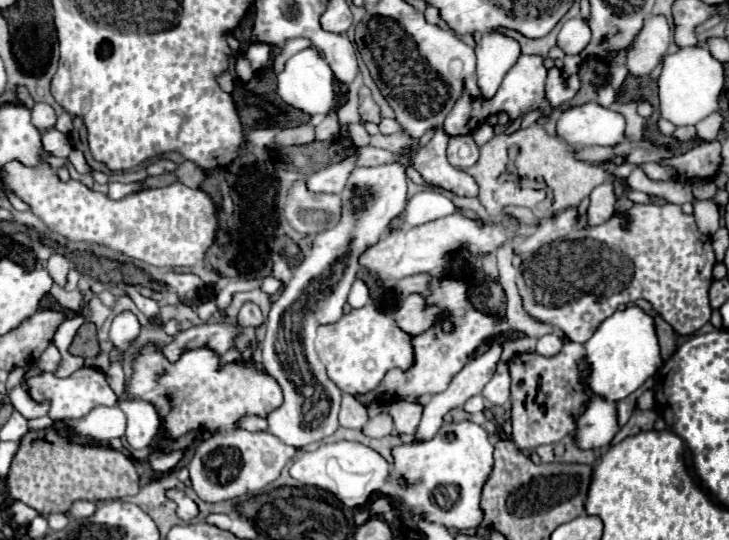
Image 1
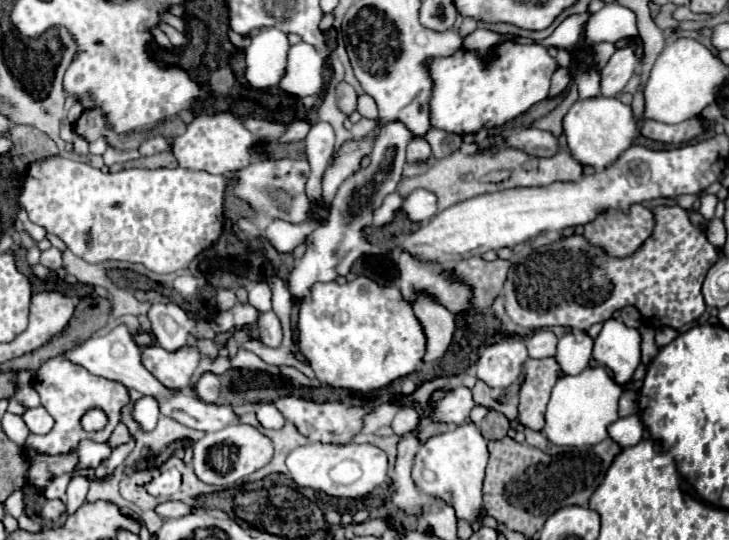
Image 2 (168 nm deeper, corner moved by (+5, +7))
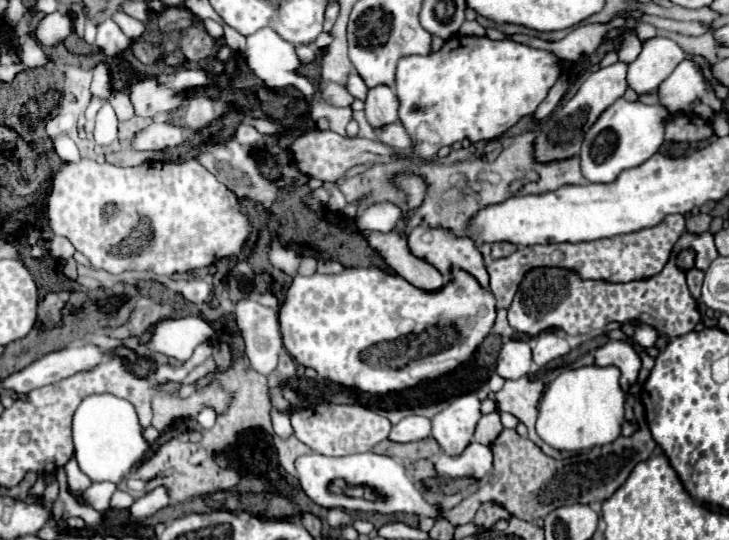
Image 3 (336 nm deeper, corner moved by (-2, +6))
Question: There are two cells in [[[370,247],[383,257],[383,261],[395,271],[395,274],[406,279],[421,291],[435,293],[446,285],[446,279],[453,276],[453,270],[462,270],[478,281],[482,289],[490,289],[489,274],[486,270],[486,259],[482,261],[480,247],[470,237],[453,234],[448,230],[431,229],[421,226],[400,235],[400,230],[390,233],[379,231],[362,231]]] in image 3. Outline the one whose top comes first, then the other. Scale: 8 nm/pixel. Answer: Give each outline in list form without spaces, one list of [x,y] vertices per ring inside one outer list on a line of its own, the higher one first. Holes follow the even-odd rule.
[[[421,226],[407,231],[407,247],[410,253],[418,259],[422,259],[433,265],[445,279],[453,276],[453,270],[462,270],[471,275],[478,281],[482,289],[490,289],[489,274],[486,270],[486,259],[482,261],[480,247],[474,244],[470,237],[463,234],[453,234],[448,230],[431,229],[430,227]]]
[[[400,230],[390,233],[362,232],[370,247],[383,257],[383,261],[395,271],[395,274],[406,279],[407,283],[428,293],[441,291],[446,285],[446,279],[433,265],[410,253],[406,235],[400,235]]]

